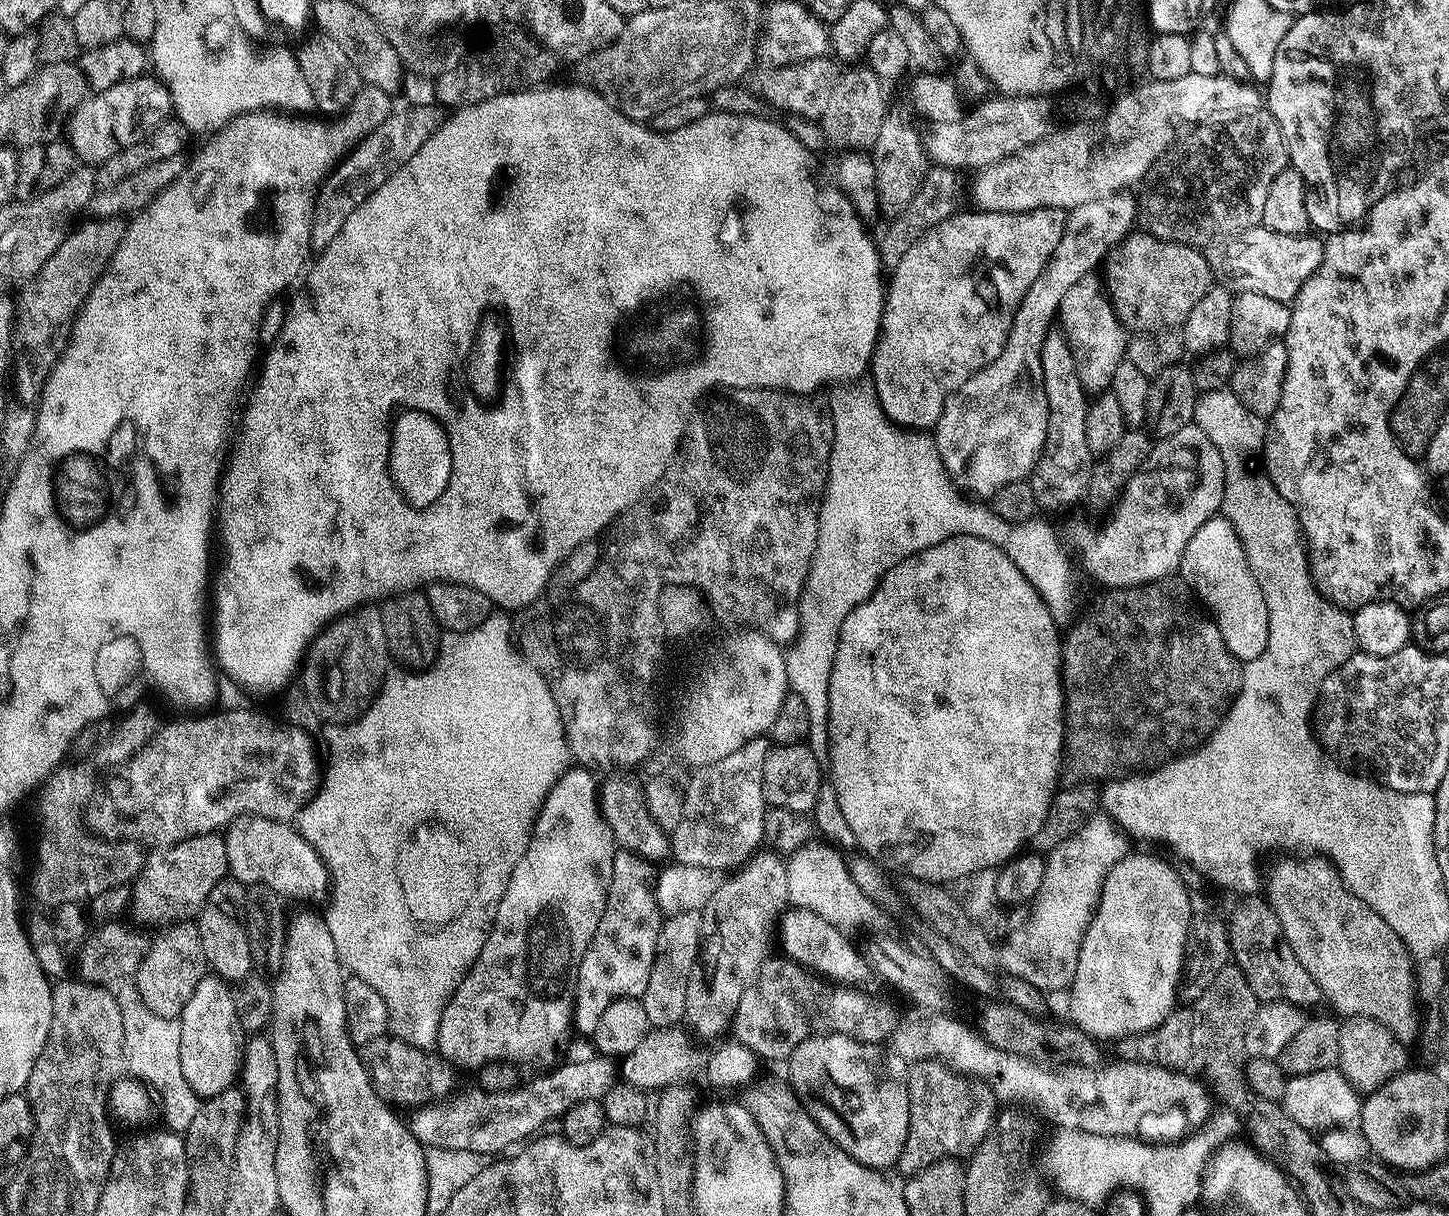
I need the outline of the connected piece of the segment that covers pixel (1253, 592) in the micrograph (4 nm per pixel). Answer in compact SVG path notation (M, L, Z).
M1217 514L1198 526L1182 554L1178 572L1181 577L1190 577L1195 595L1216 621L1230 654L1234 654L1236 660L1247 662L1264 653L1270 634L1266 598L1250 570L1240 535L1229 520Z

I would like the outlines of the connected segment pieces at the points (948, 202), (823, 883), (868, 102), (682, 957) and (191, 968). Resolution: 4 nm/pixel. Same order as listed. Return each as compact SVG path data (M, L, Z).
M941 164L929 167L920 187L913 196L913 200L901 212L895 213L892 225L878 236L878 247L880 250L880 263L885 269L891 270L902 262L902 254L918 242L920 236L924 236L934 226L938 226L942 221L949 220L961 211L960 204L960 176L961 173L955 168L947 168Z
M816 838L809 840L802 850L791 853L786 860L788 903L793 909L820 915L838 929L856 928L863 933L868 929L868 903L872 900L854 882L849 861L844 861L844 856L841 849Z
M848 66L837 75L822 117L822 127L827 139L841 140L842 145L871 149L882 122L888 114L890 100L884 97L885 81L873 68L867 66Z
M699 911L674 913L660 925L654 962L650 966L650 982L646 982L642 997L646 1018L653 1029L674 1028L681 1023L679 1020L685 1019L686 986L693 983L692 971L700 956L700 931L704 928L702 916Z
M184 926L169 927L172 928L169 932L164 932L157 940L151 941L146 958L134 977L142 1002L146 1002L146 1006L154 1010L154 1014L171 1020L182 1014L186 1002L190 1002L190 994L194 994L198 982L202 982L202 978L209 971L199 931L195 927L180 927Z

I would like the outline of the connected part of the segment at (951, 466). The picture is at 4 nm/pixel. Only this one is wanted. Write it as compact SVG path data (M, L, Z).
M1128 190L1071 209L1064 221L1062 242L1058 242L1054 254L1048 259L1048 265L1042 270L1042 274L1038 274L1034 286L1026 290L1026 298L1022 298L1014 314L1012 329L1006 338L1006 346L1002 346L1002 354L998 354L994 362L971 376L946 402L934 429L936 449L942 458L944 469L954 477L961 489L969 488L976 495L973 497L990 498L998 490L1002 490L1002 486L1025 479L1035 469L1036 459L1044 448L1044 439L1048 433L1048 399L1044 393L1044 371L1040 365L1044 335L1053 325L1066 290L1070 290L1074 282L1093 273L1100 259L1102 262L1133 231L1132 223L1137 223L1137 220L1138 200Z

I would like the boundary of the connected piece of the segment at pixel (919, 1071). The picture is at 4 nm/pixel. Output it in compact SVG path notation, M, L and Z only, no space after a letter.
M943 1059L917 1060L908 1068L908 1097L910 1126L898 1165L901 1177L918 1174L939 1160L967 1157L993 1131L998 1097L991 1084L961 1074Z

